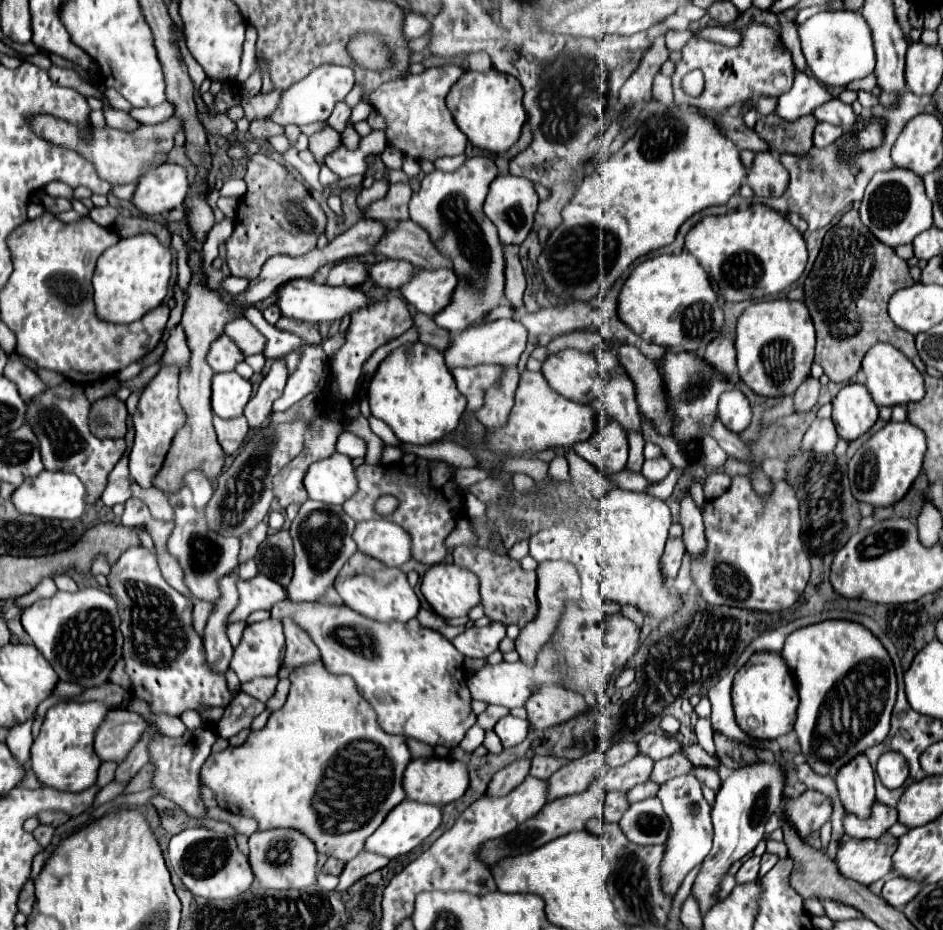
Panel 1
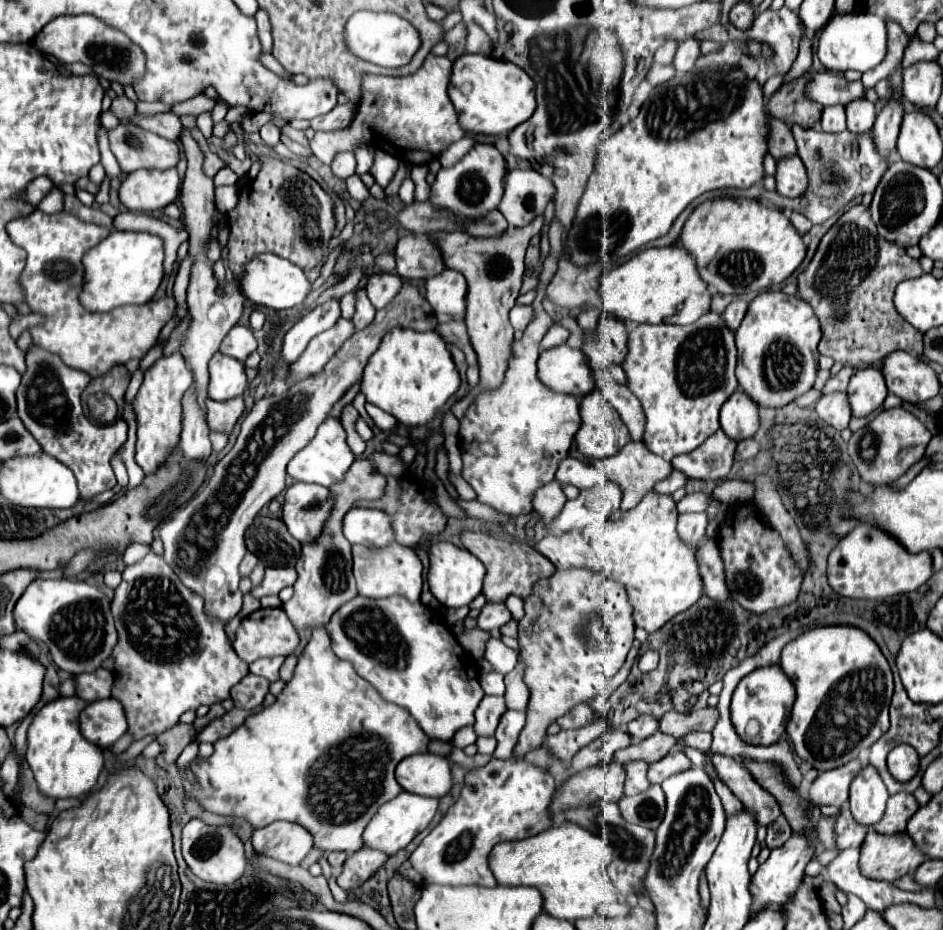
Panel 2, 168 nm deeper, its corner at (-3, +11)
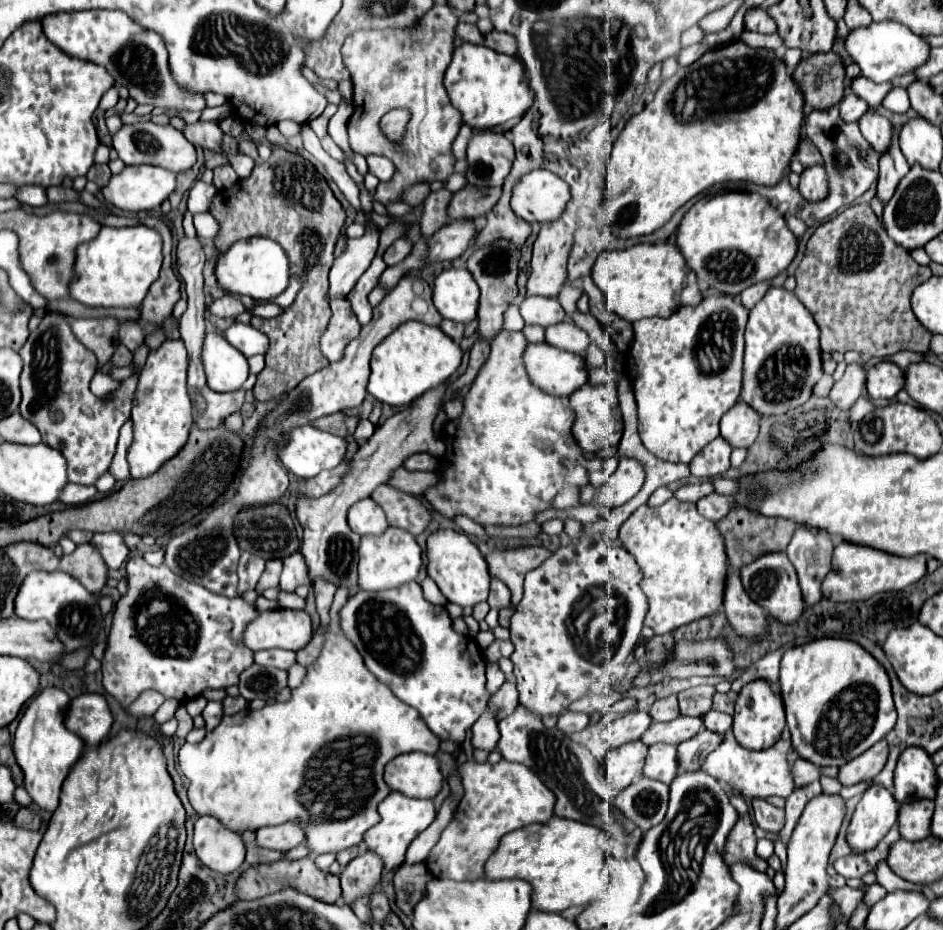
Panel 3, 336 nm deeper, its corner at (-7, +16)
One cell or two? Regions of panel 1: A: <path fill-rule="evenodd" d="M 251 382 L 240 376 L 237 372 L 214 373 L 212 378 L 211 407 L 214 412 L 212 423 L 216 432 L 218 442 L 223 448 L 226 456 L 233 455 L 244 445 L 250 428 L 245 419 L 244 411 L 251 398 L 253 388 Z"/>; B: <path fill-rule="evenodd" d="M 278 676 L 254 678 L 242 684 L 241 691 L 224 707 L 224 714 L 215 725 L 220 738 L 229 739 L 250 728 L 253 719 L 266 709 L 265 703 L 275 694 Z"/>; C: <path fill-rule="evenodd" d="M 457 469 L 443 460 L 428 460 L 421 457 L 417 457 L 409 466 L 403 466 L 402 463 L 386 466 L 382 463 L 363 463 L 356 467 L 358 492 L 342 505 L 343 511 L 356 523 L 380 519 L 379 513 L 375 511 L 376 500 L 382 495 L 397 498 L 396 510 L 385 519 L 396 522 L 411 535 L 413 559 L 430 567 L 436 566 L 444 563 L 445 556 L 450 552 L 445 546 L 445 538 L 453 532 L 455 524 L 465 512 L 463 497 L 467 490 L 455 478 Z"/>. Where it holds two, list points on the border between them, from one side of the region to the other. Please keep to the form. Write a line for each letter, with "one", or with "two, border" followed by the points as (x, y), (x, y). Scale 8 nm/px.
A: two, border (214, 415), (216, 414), (223, 418), (243, 415)
B: two, border (241, 691), (253, 697), (264, 703)
C: one

